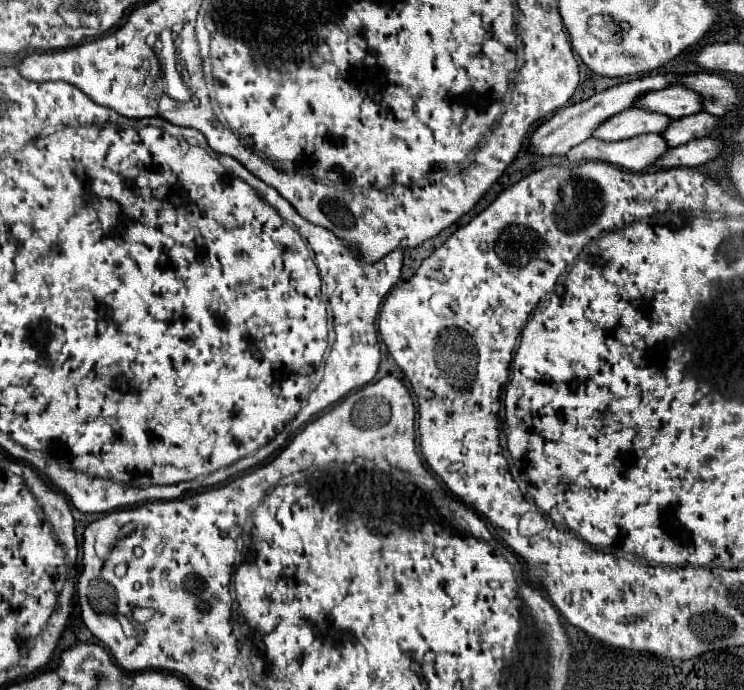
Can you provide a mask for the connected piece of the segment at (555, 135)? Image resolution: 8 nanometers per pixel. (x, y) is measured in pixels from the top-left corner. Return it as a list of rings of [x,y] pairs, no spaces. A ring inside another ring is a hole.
[[[657,74],[657,76],[647,76],[647,78],[637,78],[625,84],[617,84],[605,92],[599,92],[595,96],[591,96],[589,100],[583,100],[579,104],[561,108],[553,118],[549,118],[547,122],[543,122],[531,136],[529,136],[529,152],[533,156],[565,156],[573,146],[581,144],[583,140],[587,140],[591,136],[591,132],[605,122],[609,116],[623,112],[627,108],[633,108],[635,100],[651,90],[659,90],[659,88],[667,88],[671,86],[679,76],[677,74]]]

